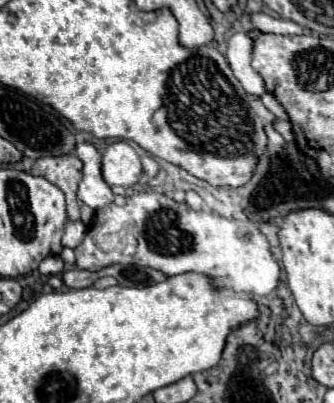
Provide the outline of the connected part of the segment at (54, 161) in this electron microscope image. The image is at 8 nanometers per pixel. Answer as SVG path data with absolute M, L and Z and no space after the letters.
M74 154L66 156L50 156L50 158L40 158L32 166L32 176L42 176L50 180L54 186L58 186L66 194L66 204L68 204L68 218L70 220L80 220L80 204L76 198L78 182L82 178L82 162Z

